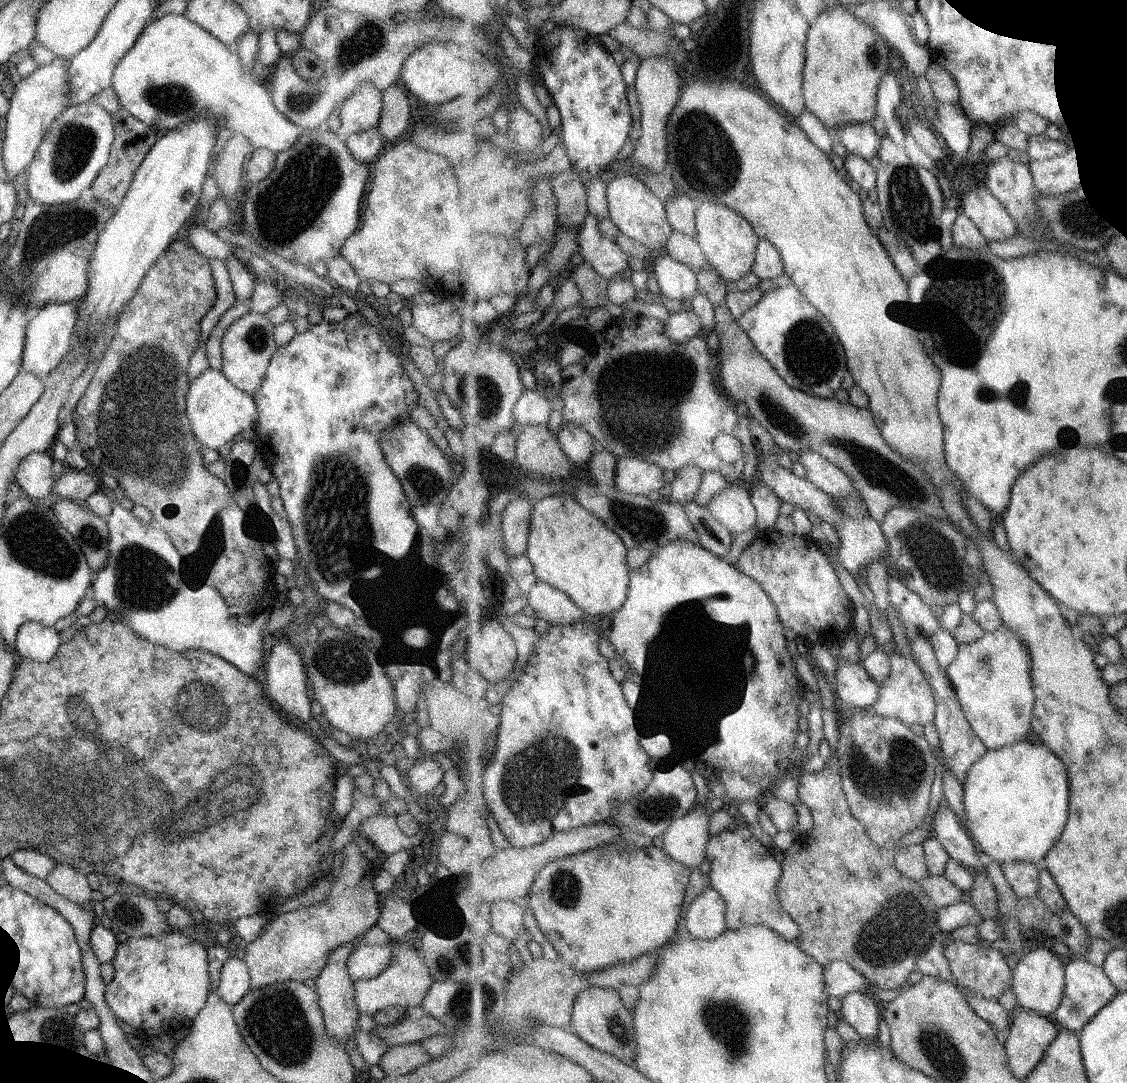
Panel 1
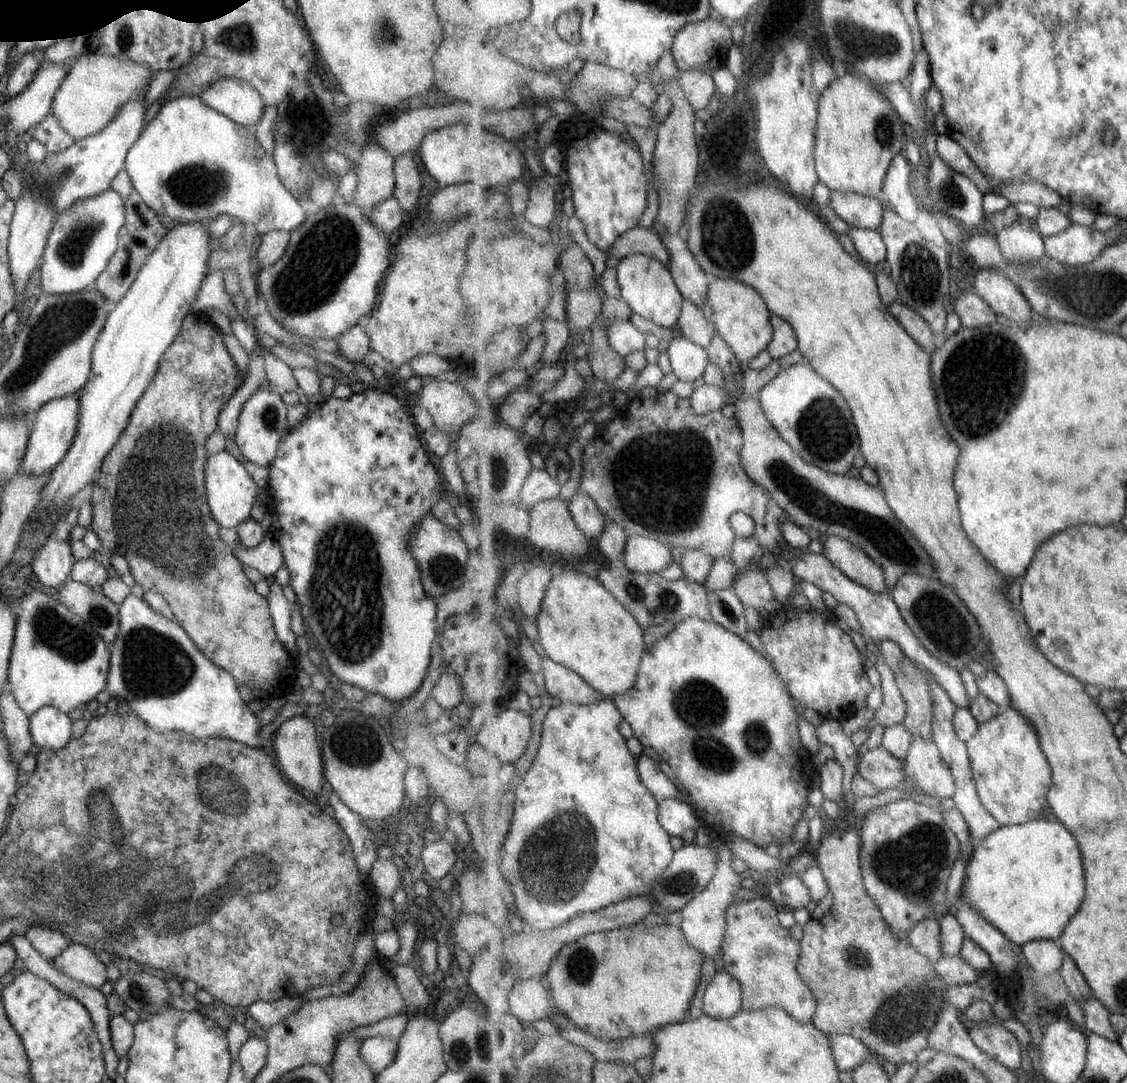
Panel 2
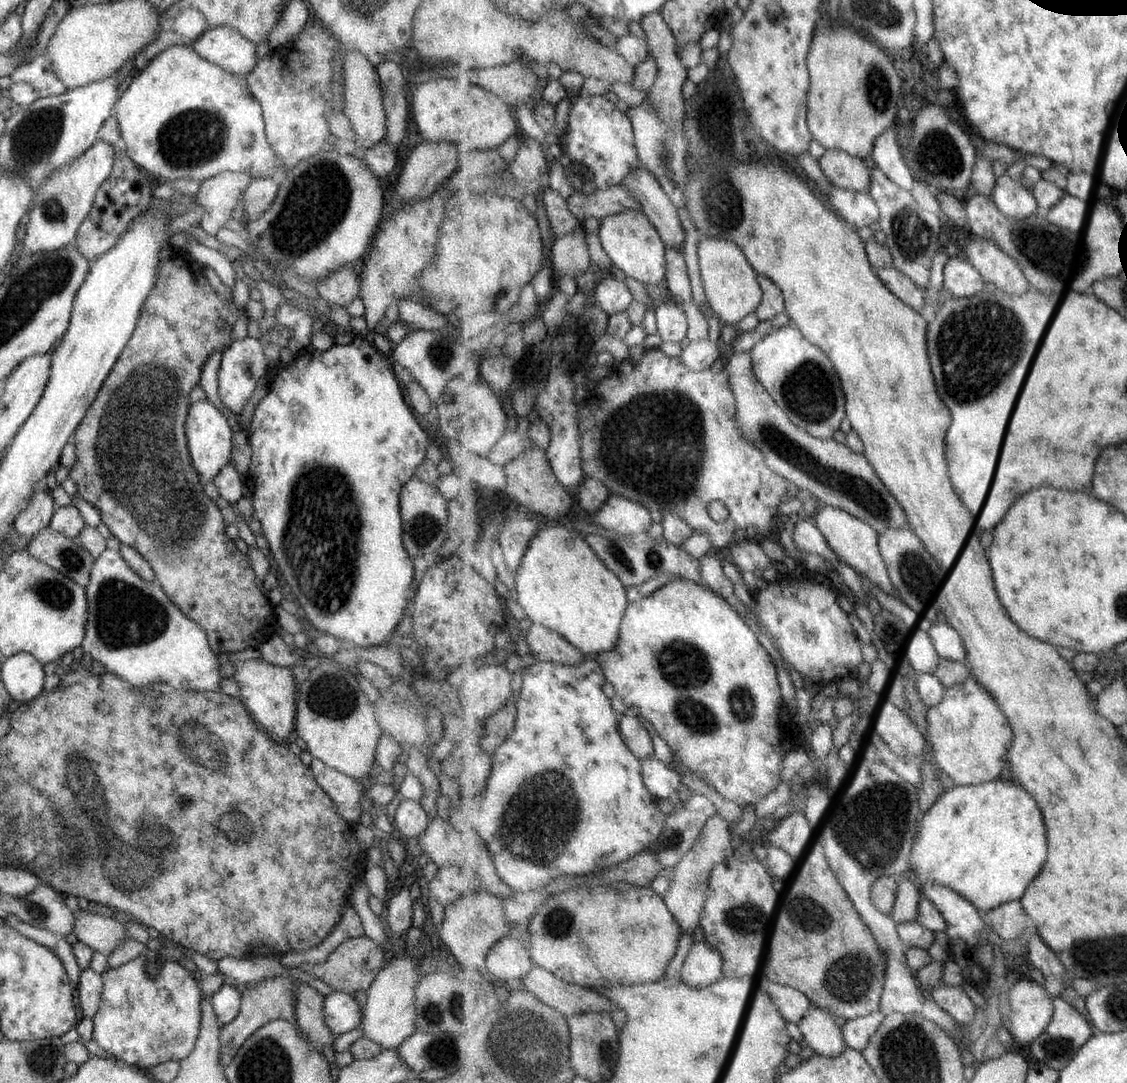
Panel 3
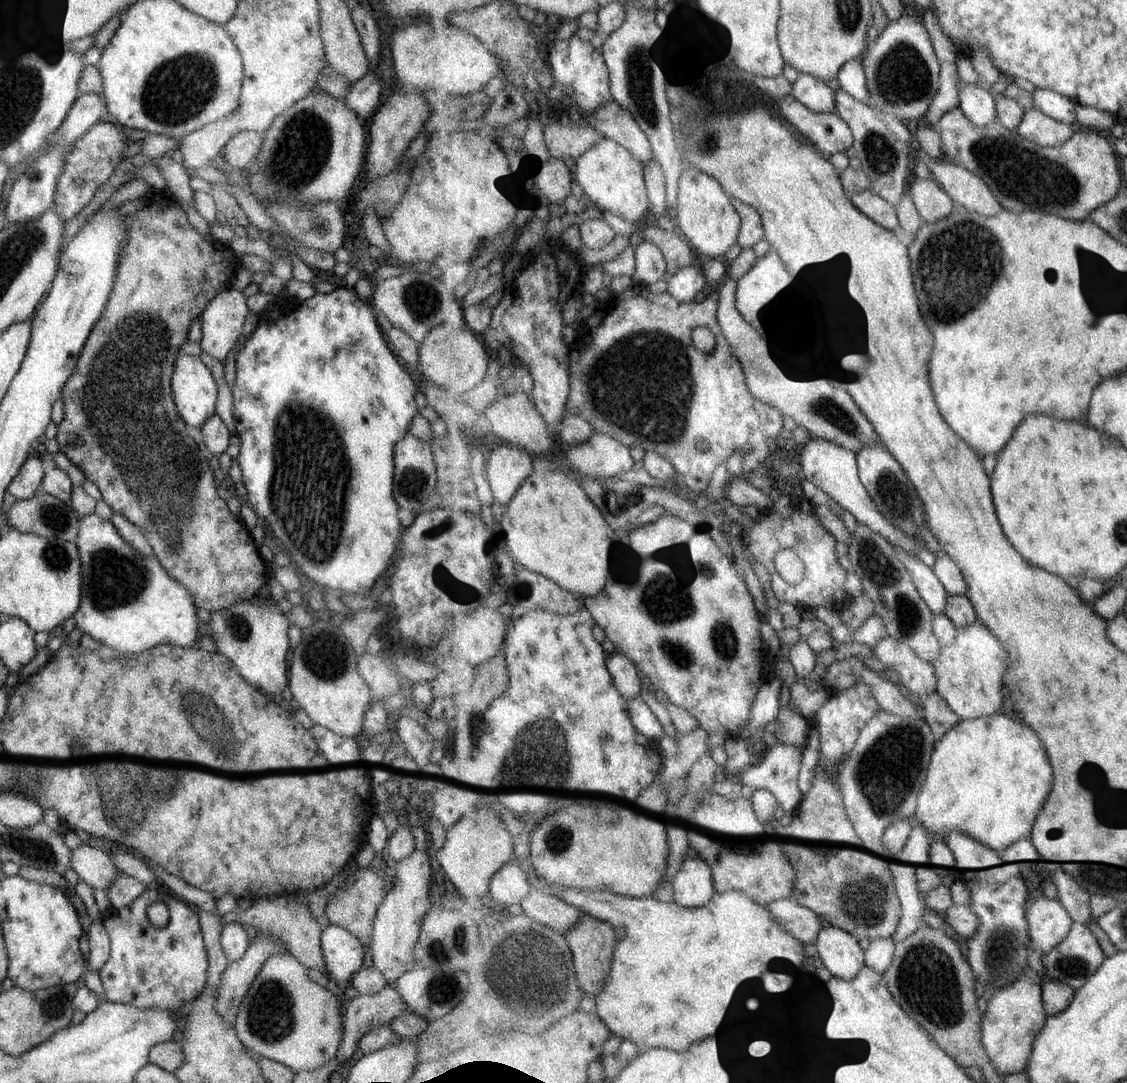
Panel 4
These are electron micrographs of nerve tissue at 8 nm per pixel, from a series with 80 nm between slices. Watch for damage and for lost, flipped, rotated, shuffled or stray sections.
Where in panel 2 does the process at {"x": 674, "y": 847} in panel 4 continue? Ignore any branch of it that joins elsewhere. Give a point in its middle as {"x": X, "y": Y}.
{"x": 704, "y": 920}

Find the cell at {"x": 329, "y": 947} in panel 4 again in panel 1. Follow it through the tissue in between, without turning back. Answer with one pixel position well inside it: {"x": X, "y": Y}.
{"x": 365, "y": 963}

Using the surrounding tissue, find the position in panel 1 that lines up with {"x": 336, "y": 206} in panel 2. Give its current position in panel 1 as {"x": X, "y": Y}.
{"x": 326, "y": 124}

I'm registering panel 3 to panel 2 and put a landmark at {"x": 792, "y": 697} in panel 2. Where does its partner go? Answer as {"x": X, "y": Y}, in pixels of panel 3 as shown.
{"x": 780, "y": 663}

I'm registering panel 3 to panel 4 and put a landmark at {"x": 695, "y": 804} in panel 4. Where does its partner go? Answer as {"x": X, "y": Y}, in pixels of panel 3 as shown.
{"x": 707, "y": 859}

